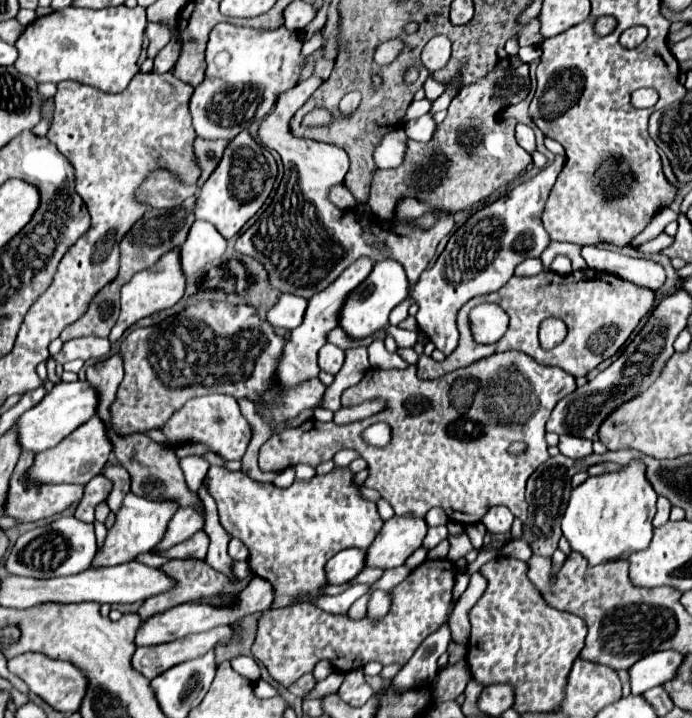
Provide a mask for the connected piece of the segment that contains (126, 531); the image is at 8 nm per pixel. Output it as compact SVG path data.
M127 493L121 509L117 511L117 519L115 525L107 531L105 543L103 547L97 551L91 567L113 567L113 565L121 565L121 563L129 563L133 559L137 559L137 555L151 551L163 537L163 531L167 529L169 519L173 517L173 513L177 511L177 507L173 503L157 503L157 501L147 501L143 497L137 497L133 493Z

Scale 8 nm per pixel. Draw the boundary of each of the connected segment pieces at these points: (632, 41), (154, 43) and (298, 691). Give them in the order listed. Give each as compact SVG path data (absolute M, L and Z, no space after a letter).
M635 26L625 30L620 38L619 43L628 49L639 46L647 37L647 28L644 26Z
M149 21L145 33L149 37L149 55L157 55L171 41L171 29L169 25L163 25L163 23Z
M309 673L309 675L301 677L299 681L295 681L295 683L289 687L289 691L291 691L293 695L297 695L297 697L307 697L307 695L315 689L315 685L317 685L317 681L315 681L315 677Z

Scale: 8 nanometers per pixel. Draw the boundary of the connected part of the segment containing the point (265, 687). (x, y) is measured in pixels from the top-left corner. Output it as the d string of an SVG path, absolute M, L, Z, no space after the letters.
M261 679L261 681L255 683L255 695L261 697L261 699L271 699L271 697L277 697L279 691L271 683L267 683L267 681Z

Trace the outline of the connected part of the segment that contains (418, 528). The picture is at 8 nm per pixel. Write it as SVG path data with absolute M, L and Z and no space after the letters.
M393 517L385 521L379 537L367 549L365 565L377 569L393 569L405 563L405 559L421 547L427 533L425 519L417 517Z

